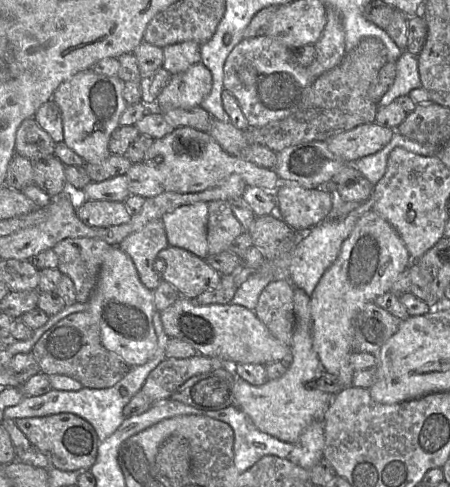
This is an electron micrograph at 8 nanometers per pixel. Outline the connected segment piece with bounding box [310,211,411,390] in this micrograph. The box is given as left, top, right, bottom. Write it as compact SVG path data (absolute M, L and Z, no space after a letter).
M368 211L362 215L344 240L340 253L334 263L321 277L310 296L310 313L312 319L313 349L322 368L335 375L340 382L340 390L352 386L352 367L350 355L354 337L354 320L362 308L369 302L389 292L401 273L409 267L411 256L398 232L381 215Z

